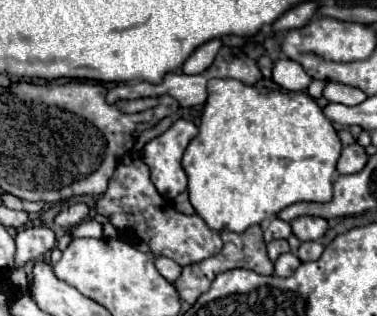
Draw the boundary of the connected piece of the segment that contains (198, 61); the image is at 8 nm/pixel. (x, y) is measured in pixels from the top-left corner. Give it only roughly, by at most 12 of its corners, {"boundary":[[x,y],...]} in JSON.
{"boundary":[[211,39],[195,49],[183,73],[203,73],[221,49],[221,39]]}

